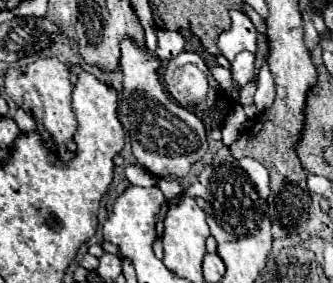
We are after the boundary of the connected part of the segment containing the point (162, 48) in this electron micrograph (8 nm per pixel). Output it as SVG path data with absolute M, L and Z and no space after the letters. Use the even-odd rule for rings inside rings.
M158 31L158 49L156 55L162 61L176 57L184 49L184 37L176 31Z

